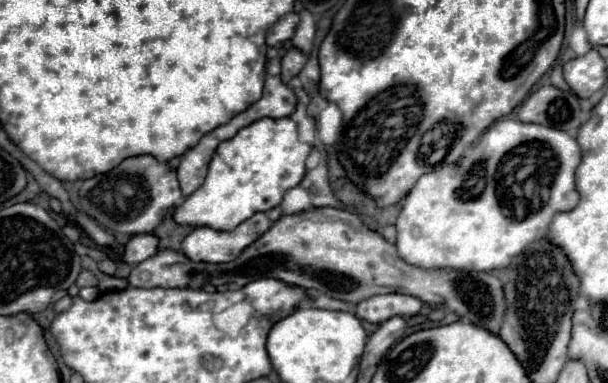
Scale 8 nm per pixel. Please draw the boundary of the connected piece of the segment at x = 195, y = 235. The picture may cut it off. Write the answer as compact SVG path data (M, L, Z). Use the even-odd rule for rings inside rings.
M255 213L233 231L215 231L209 227L195 227L181 243L183 255L191 261L205 263L229 263L239 257L239 253L249 247L259 235L271 227L265 213Z

